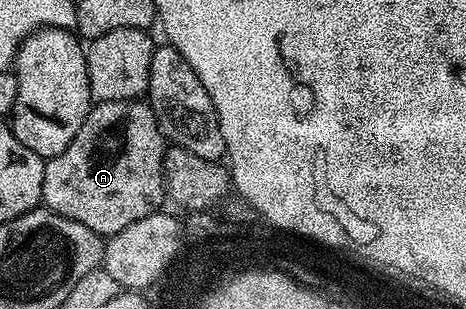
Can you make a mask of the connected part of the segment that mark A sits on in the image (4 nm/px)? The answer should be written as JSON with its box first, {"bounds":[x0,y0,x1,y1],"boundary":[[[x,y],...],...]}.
{"bounds":[42,99,165,238],"boundary":[[[146,99],[98,101],[67,149],[44,163],[42,203],[104,238],[133,226],[165,200],[163,136],[165,140],[164,129]]]}

